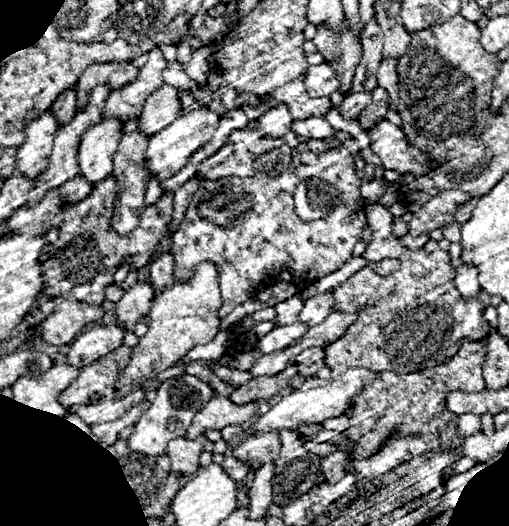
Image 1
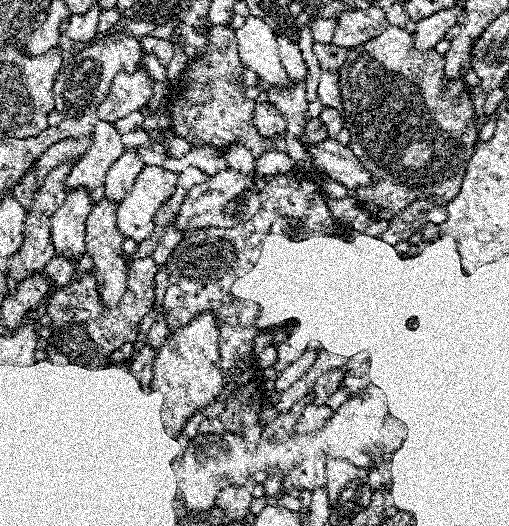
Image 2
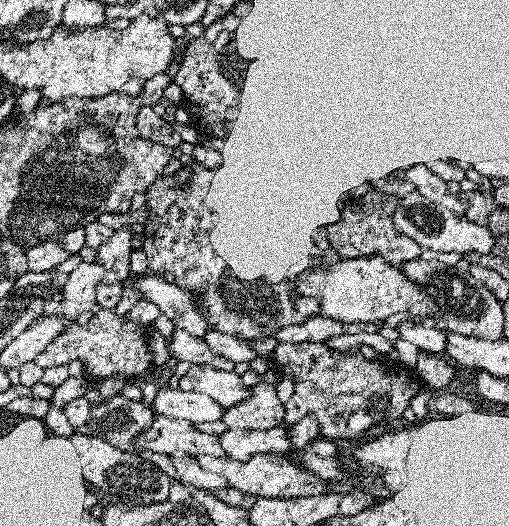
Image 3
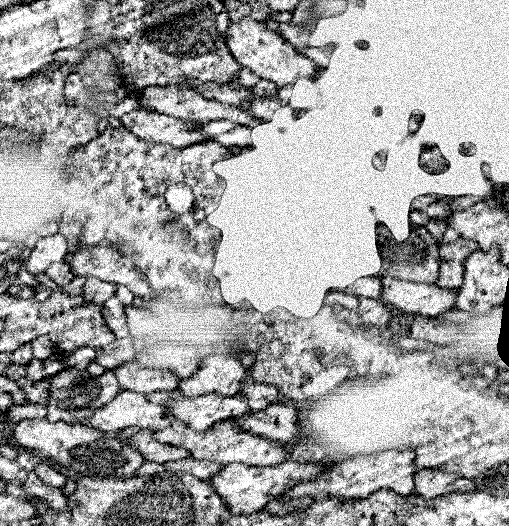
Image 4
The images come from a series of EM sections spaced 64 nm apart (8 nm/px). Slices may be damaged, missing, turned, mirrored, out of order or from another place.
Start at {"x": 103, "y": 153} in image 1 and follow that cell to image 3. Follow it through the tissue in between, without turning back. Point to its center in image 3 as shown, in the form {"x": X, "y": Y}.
{"x": 241, "y": 445}

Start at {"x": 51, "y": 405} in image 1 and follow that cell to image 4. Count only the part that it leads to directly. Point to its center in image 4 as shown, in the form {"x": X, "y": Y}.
{"x": 422, "y": 300}

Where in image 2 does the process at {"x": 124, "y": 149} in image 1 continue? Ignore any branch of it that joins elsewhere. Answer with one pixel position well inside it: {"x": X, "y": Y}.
{"x": 104, "y": 245}

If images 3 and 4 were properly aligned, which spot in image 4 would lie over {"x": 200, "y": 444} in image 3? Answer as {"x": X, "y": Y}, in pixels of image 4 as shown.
{"x": 170, "y": 417}

